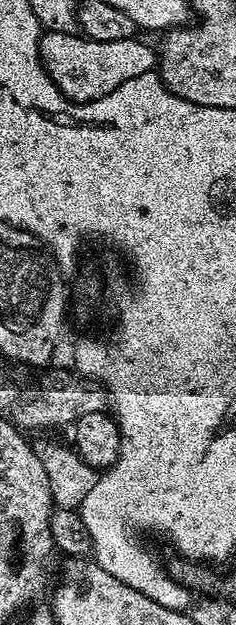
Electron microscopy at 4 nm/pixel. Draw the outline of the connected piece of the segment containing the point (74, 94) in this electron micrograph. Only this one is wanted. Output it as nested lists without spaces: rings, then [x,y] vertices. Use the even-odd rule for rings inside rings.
[[[52,29],[46,31],[39,42],[40,58],[47,73],[56,79],[56,86],[74,102],[91,102],[115,91],[126,79],[148,74],[158,65],[158,51],[136,37],[117,41],[95,41],[82,34]]]

